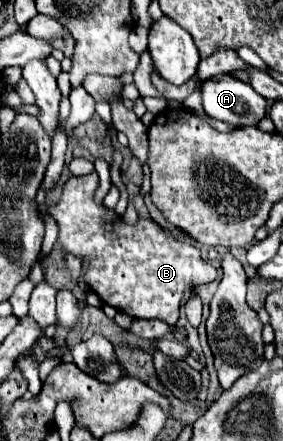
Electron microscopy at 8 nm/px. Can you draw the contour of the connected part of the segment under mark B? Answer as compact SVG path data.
M97 172L75 176L65 184L61 202L55 208L47 208L59 224L61 246L65 252L89 260L85 282L105 304L129 314L131 318L163 320L173 326L179 318L179 304L185 286L209 284L215 280L217 270L203 262L201 252L195 246L175 240L151 220L139 218L137 224L129 226L115 210L97 206L93 202L97 184Z

